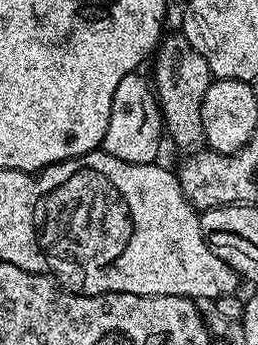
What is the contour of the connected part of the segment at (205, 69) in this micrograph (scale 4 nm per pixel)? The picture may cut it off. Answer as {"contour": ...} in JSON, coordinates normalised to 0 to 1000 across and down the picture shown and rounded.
{"contour":[[[647,99],[597,154],[597,186],[593,252],[616,293],[616,322],[632,330],[643,391],[663,391],[667,412],[713,429],[713,443],[775,438],[802,414],[795,365],[779,365],[779,296],[795,296],[795,261],[810,261],[826,229],[795,168],[733,133],[705,99]]]}

